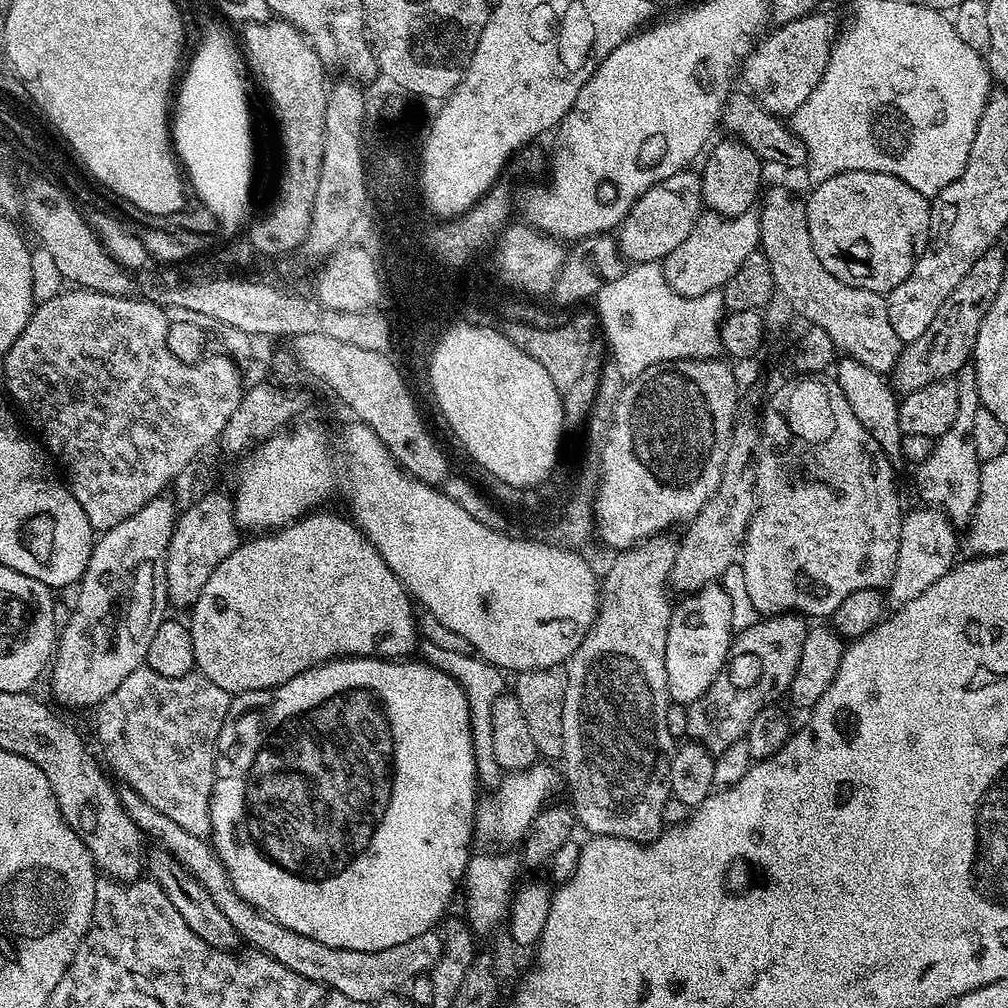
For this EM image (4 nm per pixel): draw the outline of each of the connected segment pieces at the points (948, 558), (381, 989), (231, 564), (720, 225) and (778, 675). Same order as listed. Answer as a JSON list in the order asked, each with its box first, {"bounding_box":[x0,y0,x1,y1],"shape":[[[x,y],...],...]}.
[{"bounding_box":[886,506,956,606],"shape":[[[919,506],[900,521],[900,545],[898,562],[892,575],[892,582],[886,589],[886,596],[896,606],[909,604],[952,569],[956,556],[956,532],[946,513],[938,508]]]},{"bounding_box":[118,786,443,1006],"shape":[[[124,786],[118,793],[120,805],[140,828],[141,833],[149,841],[156,840],[152,842],[166,849],[187,872],[192,874],[198,882],[202,882],[202,886],[206,888],[206,894],[210,894],[218,910],[226,914],[227,927],[233,928],[248,943],[245,945],[251,946],[257,952],[265,952],[270,958],[282,962],[286,970],[294,970],[294,974],[302,974],[302,978],[310,978],[314,982],[338,990],[338,994],[346,994],[346,998],[354,998],[354,1002],[366,1002],[372,1006],[377,1000],[407,989],[416,976],[428,974],[439,961],[443,952],[443,942],[441,933],[436,930],[423,932],[421,936],[410,938],[410,942],[402,942],[386,950],[367,952],[326,946],[306,934],[298,934],[282,926],[272,919],[271,915],[260,912],[237,894],[232,885],[232,879],[228,877],[228,872],[224,869],[224,864],[216,857],[216,849],[205,837],[195,836],[182,830],[178,822],[170,822],[166,814],[154,810],[154,806],[150,806],[150,802],[146,802],[134,789]]]},{"bounding_box":[190,512,417,694],"shape":[[[323,512],[305,515],[299,522],[289,524],[288,527],[273,531],[271,534],[257,535],[249,544],[241,543],[220,563],[218,570],[210,574],[210,582],[206,582],[198,602],[190,609],[192,615],[190,631],[194,642],[196,668],[201,676],[214,682],[214,686],[222,686],[222,690],[230,694],[260,692],[264,688],[277,688],[278,685],[285,684],[287,680],[302,674],[308,668],[315,668],[337,658],[372,658],[381,648],[384,651],[381,652],[383,659],[396,662],[401,658],[411,657],[408,655],[413,655],[417,651],[417,617],[412,614],[413,601],[410,599],[407,587],[401,584],[400,577],[392,573],[392,568],[386,566],[382,554],[378,554],[376,545],[368,540],[351,519],[343,520],[340,516],[331,516],[330,513]]]},{"bounding_box":[662,210,760,297],"shape":[[[752,210],[740,216],[721,217],[705,213],[700,223],[690,232],[686,241],[664,257],[662,267],[667,284],[683,297],[700,297],[719,291],[730,280],[734,271],[754,251],[760,242],[760,218]]]},{"bounding_box":[688,614,809,754],"shape":[[[781,614],[760,618],[752,628],[741,631],[735,637],[730,649],[728,663],[719,678],[708,687],[708,693],[701,700],[696,700],[688,708],[688,736],[695,743],[713,754],[721,754],[730,750],[730,746],[741,743],[747,737],[754,718],[769,706],[777,703],[780,695],[787,693],[792,687],[792,679],[798,670],[798,662],[802,658],[802,646],[809,629],[804,628],[805,621],[796,614]]]}]

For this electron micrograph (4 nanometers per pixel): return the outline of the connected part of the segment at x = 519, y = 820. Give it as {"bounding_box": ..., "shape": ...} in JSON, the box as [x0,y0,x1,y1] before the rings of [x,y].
{"bounding_box":[474,762,556,844],"shape":[[[537,762],[522,772],[508,774],[491,793],[489,800],[481,799],[474,817],[474,832],[484,840],[493,840],[496,844],[516,844],[529,835],[537,816],[549,803],[548,795],[556,784],[556,776],[547,768],[549,765]]]}

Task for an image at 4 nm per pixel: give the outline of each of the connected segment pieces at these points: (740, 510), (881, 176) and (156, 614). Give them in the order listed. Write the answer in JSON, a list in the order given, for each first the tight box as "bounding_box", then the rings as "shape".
[{"bounding_box":[670,423,758,594],"shape":[[[737,423],[732,429],[732,445],[726,454],[726,462],[724,463],[724,473],[722,474],[722,482],[718,486],[718,490],[709,500],[707,506],[698,513],[696,519],[691,521],[688,533],[684,536],[684,541],[679,541],[676,549],[676,561],[672,567],[672,575],[670,584],[673,589],[676,588],[682,594],[695,594],[702,589],[715,585],[719,576],[724,576],[732,568],[732,563],[737,563],[738,557],[742,552],[744,537],[748,530],[748,523],[758,507],[758,497],[756,495],[756,470],[754,467],[754,451],[758,446],[758,428],[752,424]]]},{"bounding_box":[807,172,932,294],"shape":[[[843,172],[821,180],[812,197],[807,197],[810,247],[818,254],[818,262],[842,282],[862,290],[887,294],[914,270],[916,260],[929,247],[932,235],[932,213],[929,197],[918,194],[914,186],[885,172]]]},{"bounding_box":[50,499,178,709],"shape":[[[164,499],[151,500],[142,506],[142,510],[126,518],[126,522],[118,522],[118,526],[103,533],[93,543],[90,562],[78,582],[80,593],[76,596],[76,609],[71,609],[67,623],[59,633],[58,647],[50,664],[52,692],[57,702],[68,708],[95,709],[147,661],[150,638],[154,638],[156,625],[166,616],[166,589],[163,579],[158,578],[158,566],[166,562],[168,537],[178,519],[178,508]]]}]

